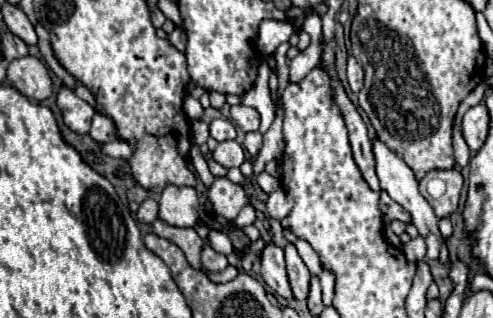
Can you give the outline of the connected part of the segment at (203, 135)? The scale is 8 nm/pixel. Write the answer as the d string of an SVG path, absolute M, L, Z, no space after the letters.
M196 121L191 126L192 131L192 141L194 144L200 146L208 140L210 137L209 134L209 124L204 121Z

